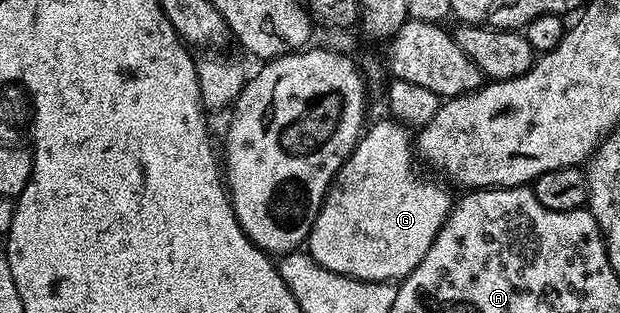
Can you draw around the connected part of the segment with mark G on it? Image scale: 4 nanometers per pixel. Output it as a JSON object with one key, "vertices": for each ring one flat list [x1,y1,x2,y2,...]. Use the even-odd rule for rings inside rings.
{"vertices":[[394,120,386,121,375,122,372,126,370,123,364,129,355,149,336,172,335,181,323,199,323,207,311,225,305,250,321,268,334,274,362,282,395,284,421,264,425,252,429,252,437,232,453,209,453,197,442,181,434,182,415,171,417,158,413,153,412,135,407,135,410,134,408,127]]}

